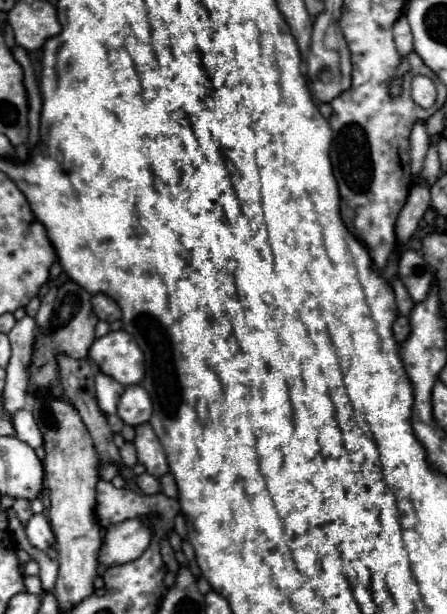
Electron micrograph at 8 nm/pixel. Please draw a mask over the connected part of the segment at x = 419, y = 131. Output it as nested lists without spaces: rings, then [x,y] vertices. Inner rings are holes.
[[[416,121],[410,133],[410,159],[412,159],[412,177],[418,175],[418,171],[422,169],[422,161],[426,157],[426,151],[430,147],[430,139],[426,133],[426,123],[424,121]]]

